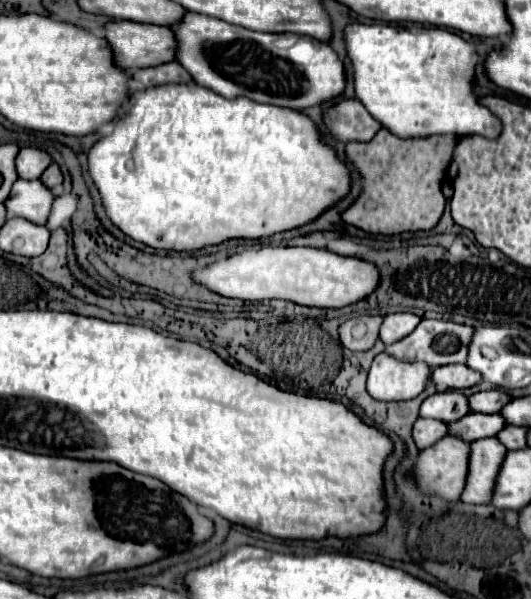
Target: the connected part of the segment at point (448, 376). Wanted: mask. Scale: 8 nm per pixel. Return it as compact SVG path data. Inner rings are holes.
M449 364L433 368L431 380L439 390L463 390L475 386L481 380L481 374L477 374L465 364Z

